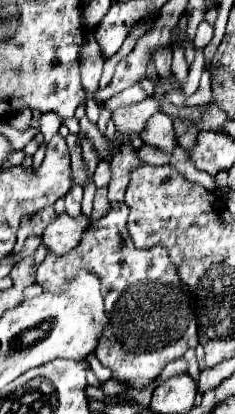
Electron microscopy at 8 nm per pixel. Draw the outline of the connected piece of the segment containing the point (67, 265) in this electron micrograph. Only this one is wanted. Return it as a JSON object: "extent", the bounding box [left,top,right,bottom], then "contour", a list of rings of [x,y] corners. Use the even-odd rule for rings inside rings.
{"extent":[38,202,198,388],"contour":[[[112,202],[110,204],[110,210],[108,210],[108,214],[100,220],[96,220],[96,222],[90,223],[90,228],[86,230],[86,234],[84,234],[84,238],[82,238],[82,242],[72,250],[72,252],[68,252],[68,254],[64,254],[64,256],[56,256],[56,254],[48,254],[46,258],[44,258],[44,262],[38,266],[38,284],[44,288],[44,290],[50,290],[50,292],[58,292],[58,290],[62,290],[62,288],[66,288],[66,284],[76,276],[76,272],[80,272],[80,270],[88,270],[88,272],[94,272],[94,274],[98,274],[100,276],[100,282],[102,282],[102,294],[104,294],[104,298],[106,298],[106,316],[110,318],[108,320],[108,326],[104,328],[104,332],[102,332],[102,338],[100,338],[100,344],[98,344],[98,348],[96,348],[96,358],[106,366],[106,368],[110,368],[112,370],[112,376],[114,378],[120,378],[120,380],[128,380],[130,382],[130,386],[132,388],[144,388],[144,386],[148,386],[162,370],[164,370],[164,366],[168,364],[168,362],[172,362],[172,360],[178,360],[178,358],[182,358],[184,356],[184,352],[188,350],[188,348],[196,348],[196,344],[198,344],[198,326],[196,326],[196,316],[194,316],[194,304],[192,304],[192,294],[190,294],[190,290],[188,290],[188,286],[186,284],[182,284],[182,280],[180,280],[180,276],[178,276],[178,270],[176,270],[176,266],[172,264],[172,260],[170,260],[170,256],[168,256],[168,252],[166,252],[166,248],[162,248],[162,246],[154,246],[154,248],[146,248],[146,250],[138,250],[136,246],[134,246],[134,242],[132,242],[132,238],[130,238],[130,234],[128,234],[127,221],[129,216],[129,208],[124,204],[124,202]]]}

